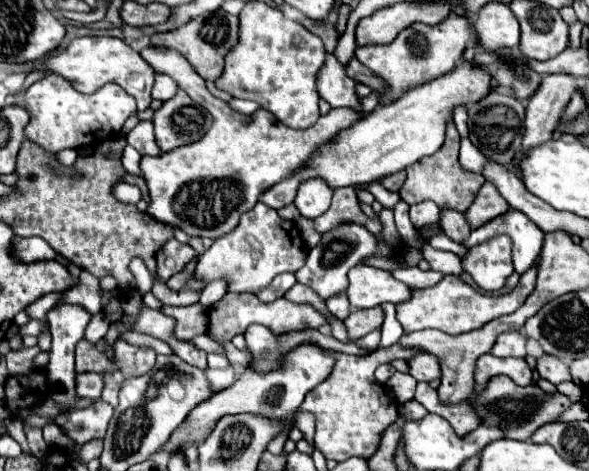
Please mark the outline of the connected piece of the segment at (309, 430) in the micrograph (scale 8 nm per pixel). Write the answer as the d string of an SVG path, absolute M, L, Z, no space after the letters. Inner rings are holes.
M299 414L297 418L297 428L303 432L303 438L315 446L315 420L311 414Z

